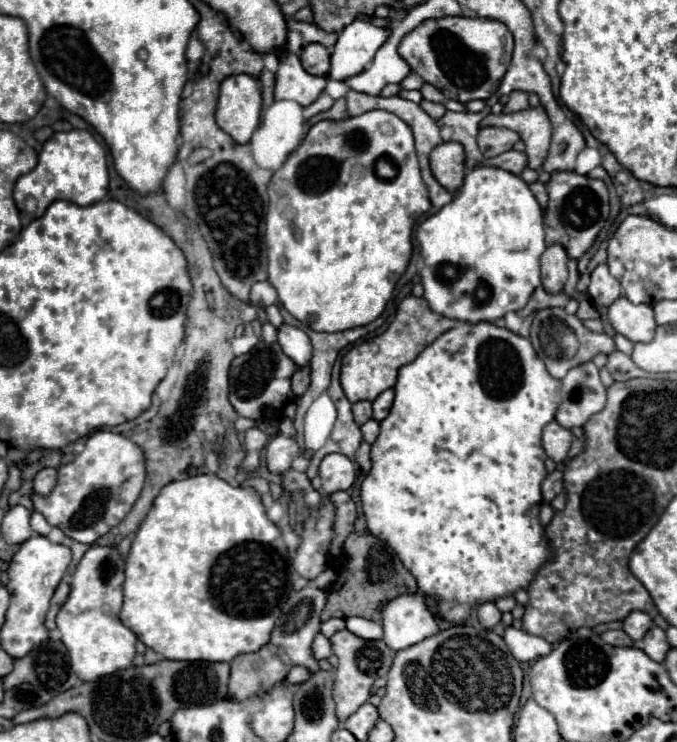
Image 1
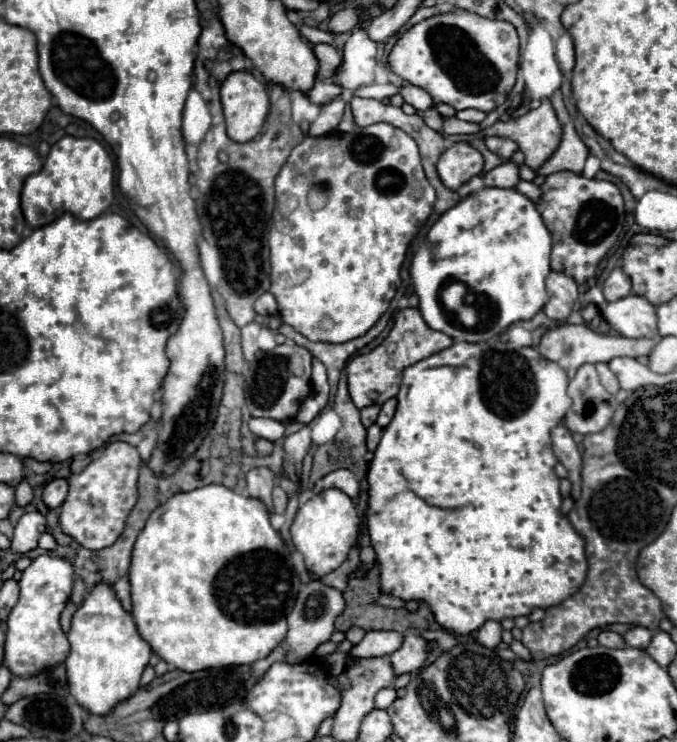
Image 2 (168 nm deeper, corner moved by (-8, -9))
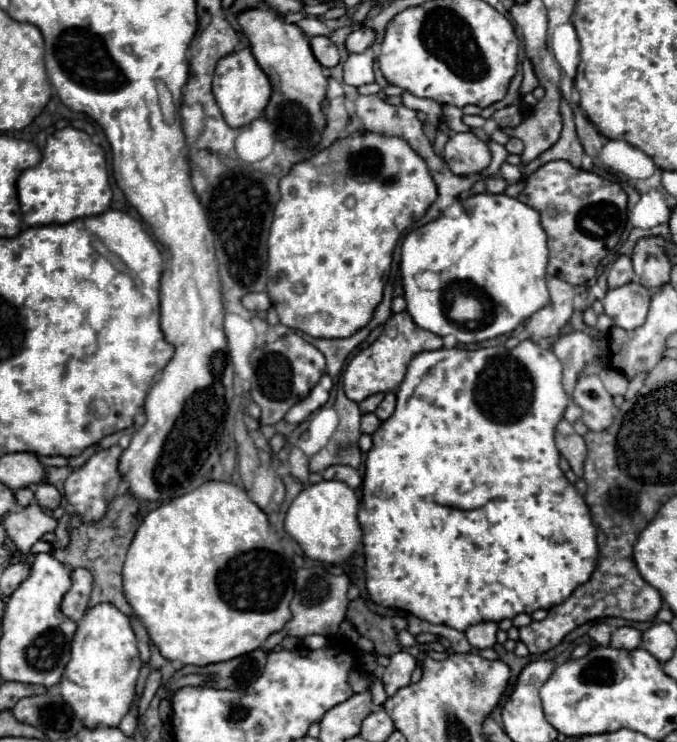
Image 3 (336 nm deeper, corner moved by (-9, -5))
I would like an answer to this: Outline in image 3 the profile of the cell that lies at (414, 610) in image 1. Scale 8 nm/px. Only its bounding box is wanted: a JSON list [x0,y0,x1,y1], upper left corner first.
[383,651,415,695]

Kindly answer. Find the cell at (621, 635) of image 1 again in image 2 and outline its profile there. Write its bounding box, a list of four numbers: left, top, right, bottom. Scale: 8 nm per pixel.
[598,631,626,649]

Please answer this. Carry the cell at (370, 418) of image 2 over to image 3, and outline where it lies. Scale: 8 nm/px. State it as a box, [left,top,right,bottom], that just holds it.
[359,393,383,413]

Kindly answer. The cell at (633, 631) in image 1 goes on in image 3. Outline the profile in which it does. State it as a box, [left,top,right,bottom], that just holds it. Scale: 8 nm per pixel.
[611,627,643,649]

